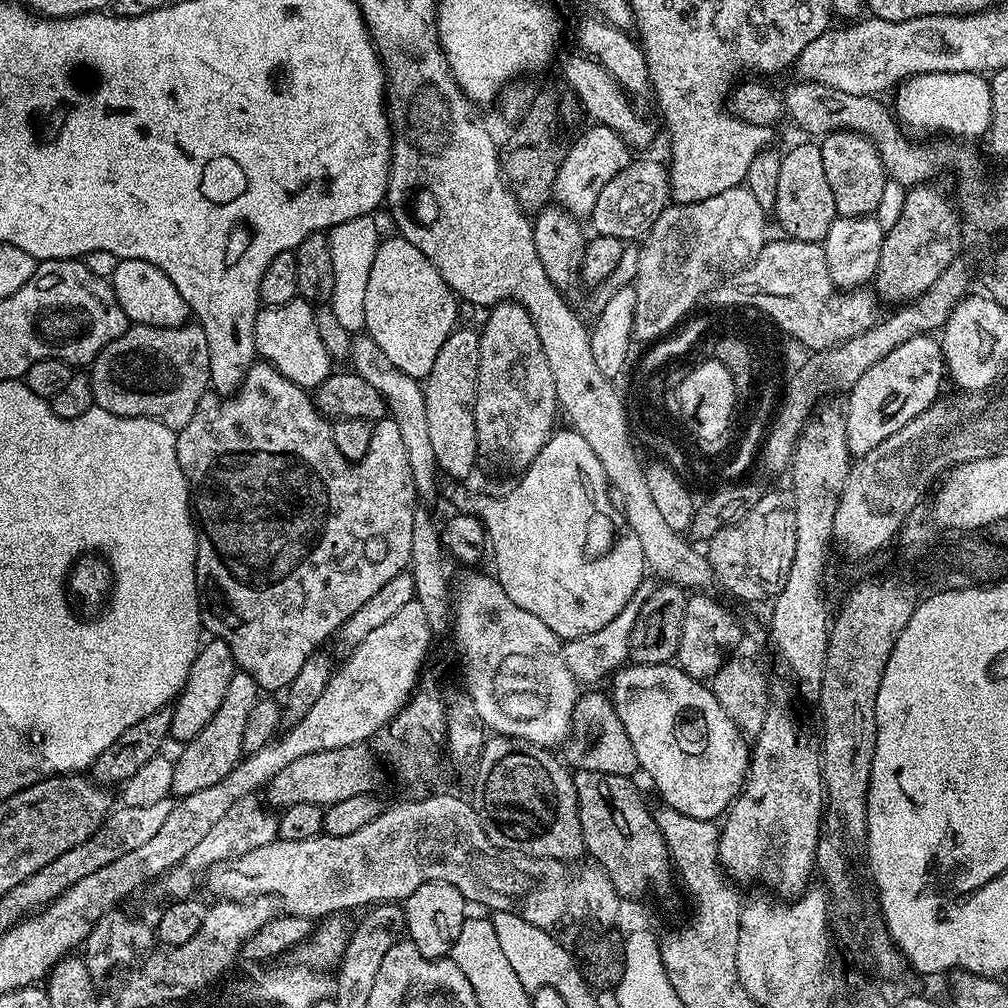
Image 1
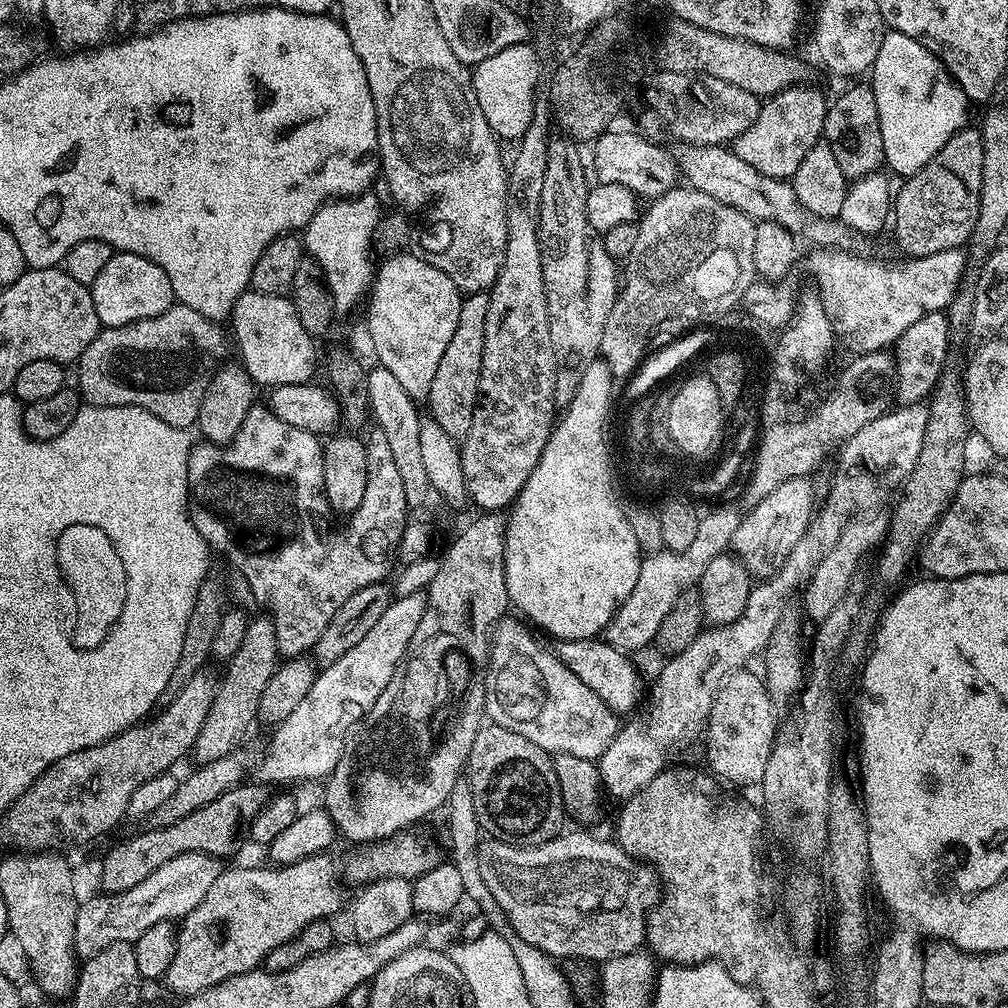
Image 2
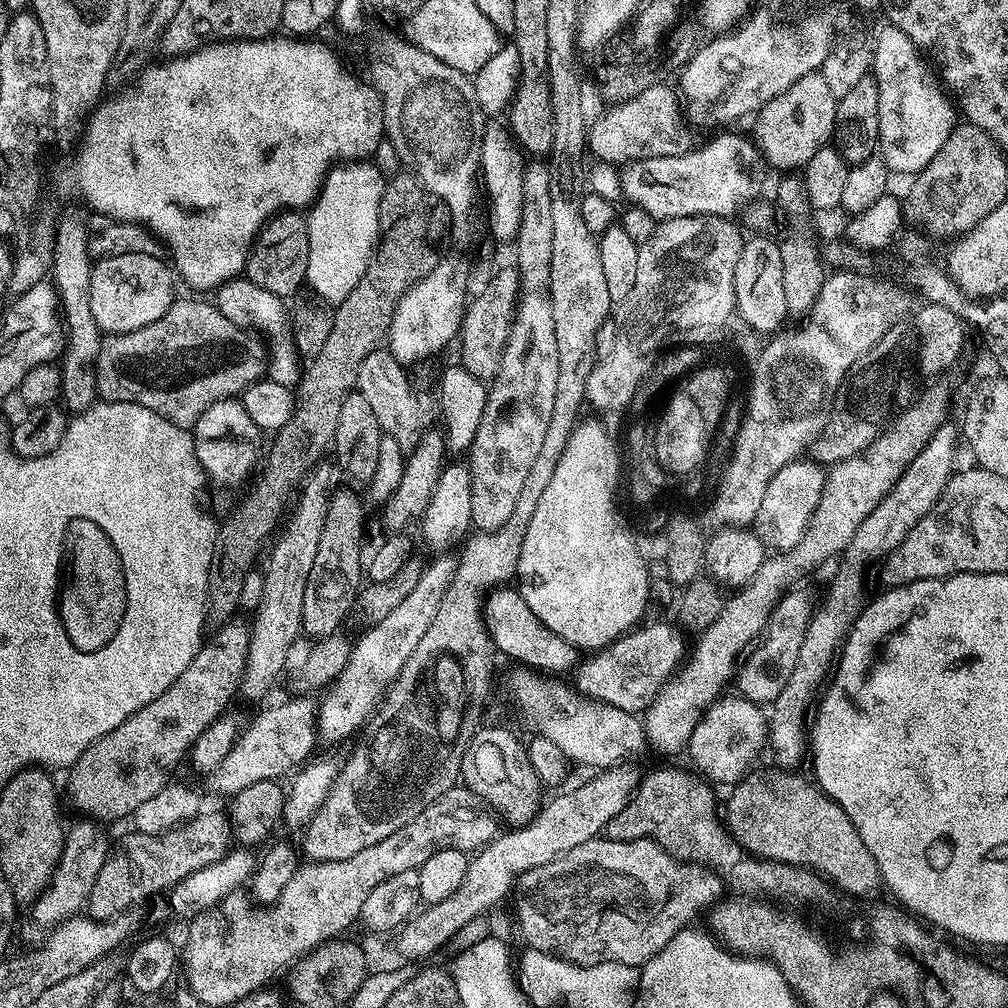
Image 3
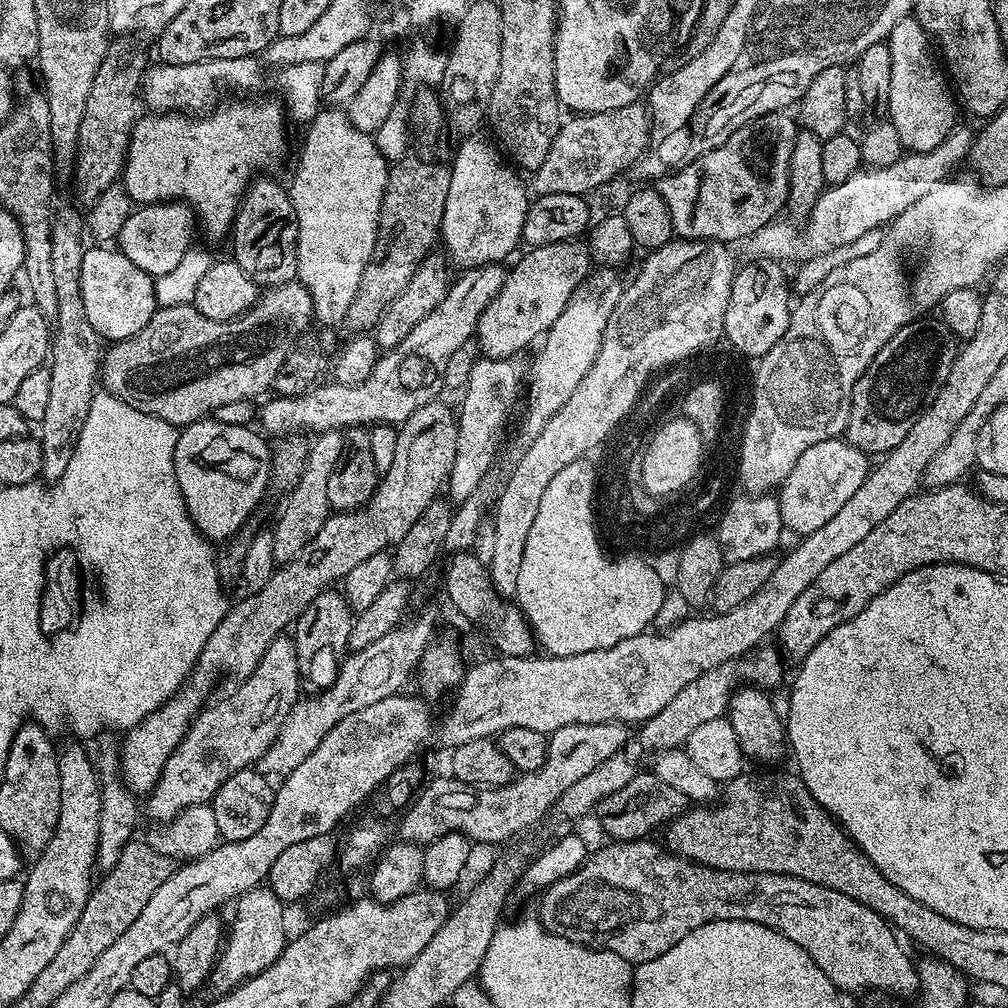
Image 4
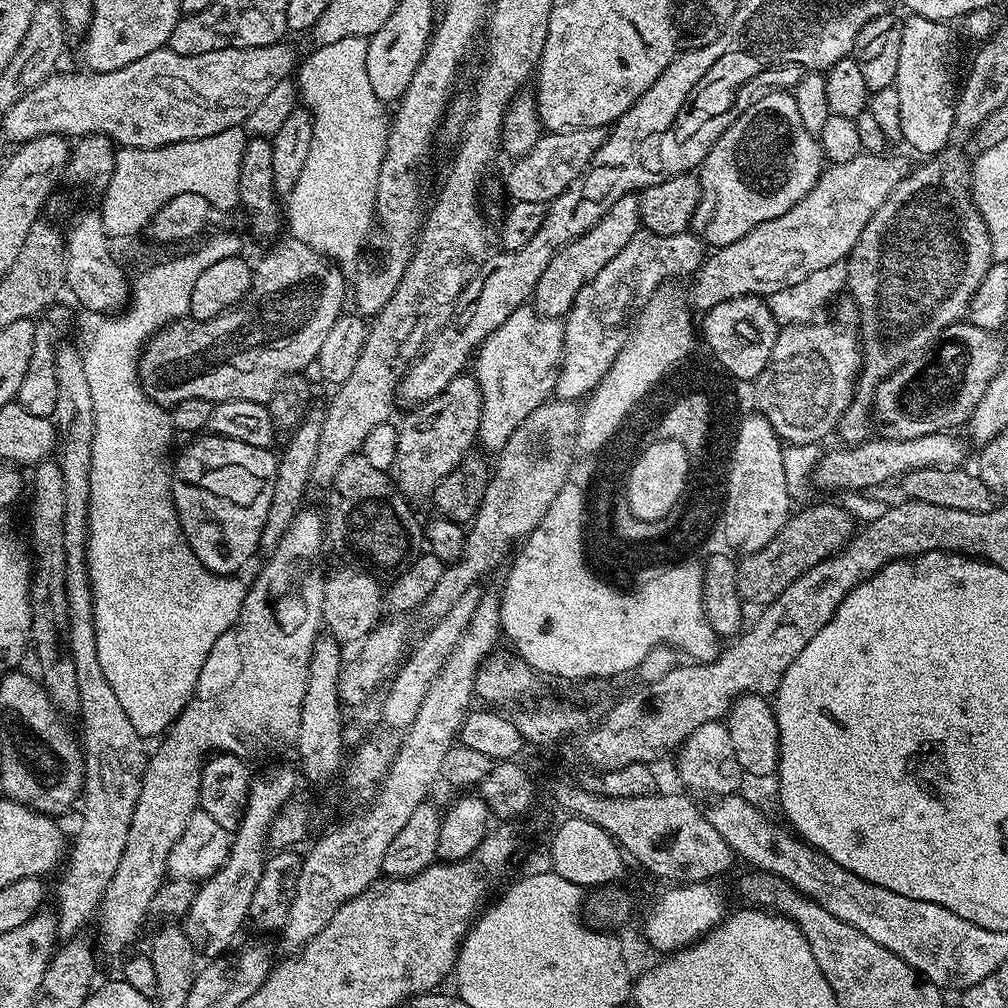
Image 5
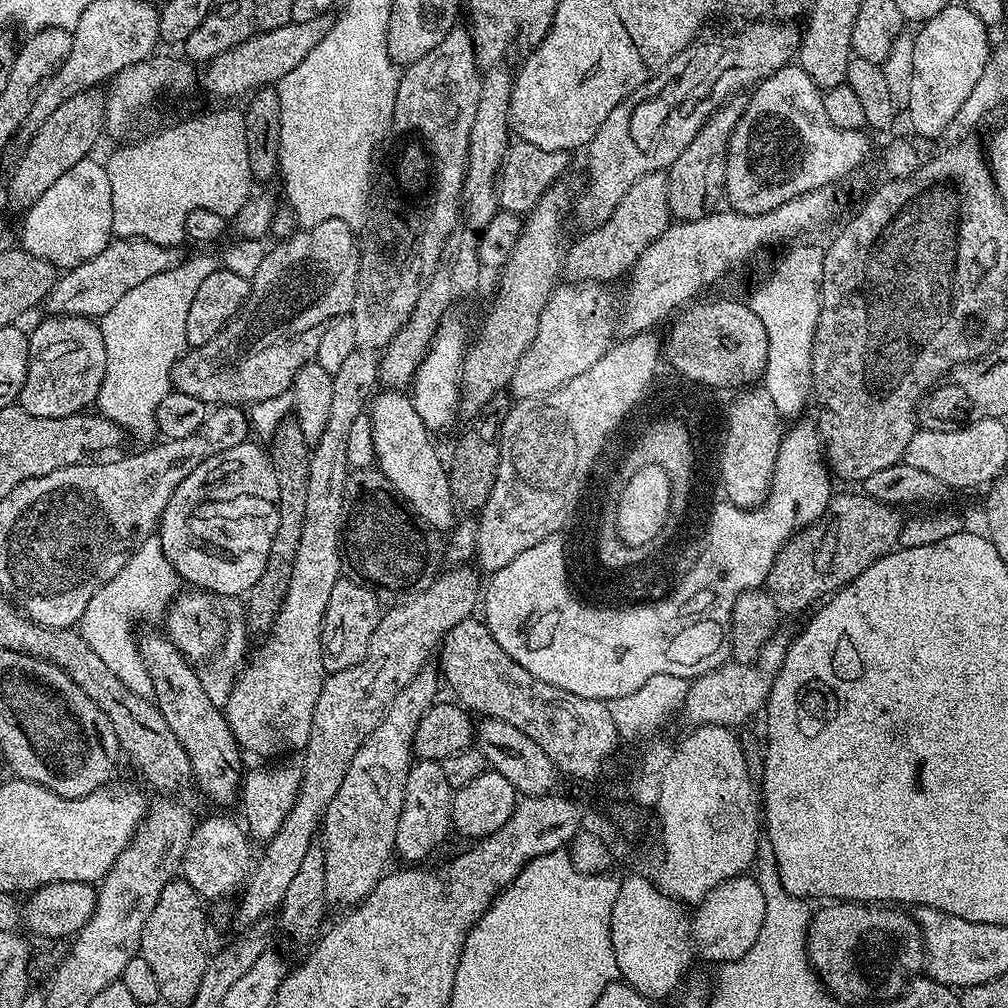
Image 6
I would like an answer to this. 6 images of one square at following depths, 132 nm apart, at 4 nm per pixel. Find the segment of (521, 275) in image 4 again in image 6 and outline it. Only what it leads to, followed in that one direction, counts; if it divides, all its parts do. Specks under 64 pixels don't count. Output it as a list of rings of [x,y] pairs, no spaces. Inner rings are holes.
[[[648,172],[618,202],[614,214],[602,226],[583,233],[584,237],[564,254],[562,276],[576,286],[585,284],[611,285],[611,280],[627,277],[638,262],[642,250],[650,246],[673,223],[668,209],[668,178],[664,172]]]

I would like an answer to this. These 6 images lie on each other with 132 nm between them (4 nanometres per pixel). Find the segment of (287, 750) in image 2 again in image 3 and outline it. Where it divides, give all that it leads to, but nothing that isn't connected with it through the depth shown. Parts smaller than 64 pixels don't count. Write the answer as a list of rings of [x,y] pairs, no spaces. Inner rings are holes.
[[[442,554],[433,560],[436,561],[429,568],[421,571],[414,591],[392,613],[386,614],[382,622],[371,625],[360,641],[352,644],[350,658],[323,693],[324,701],[318,704],[315,728],[321,741],[324,739],[328,744],[340,744],[347,736],[353,737],[363,729],[368,717],[376,711],[388,687],[410,658],[410,650],[418,646],[422,634],[426,634],[430,622],[434,622],[434,614],[438,614],[438,606],[442,606],[442,597],[454,576],[457,557]]]

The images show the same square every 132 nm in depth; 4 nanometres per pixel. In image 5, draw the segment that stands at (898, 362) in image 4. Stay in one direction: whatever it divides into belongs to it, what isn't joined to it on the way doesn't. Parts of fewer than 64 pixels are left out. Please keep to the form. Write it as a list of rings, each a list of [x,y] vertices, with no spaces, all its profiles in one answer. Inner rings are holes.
[[[971,322],[951,324],[946,329],[945,344],[940,352],[921,352],[878,385],[872,395],[875,431],[880,431],[877,433],[886,440],[906,440],[947,433],[956,430],[954,428],[963,429],[1006,358],[1004,344],[996,336],[995,331],[974,326]],[[936,376],[938,380],[928,389]]]

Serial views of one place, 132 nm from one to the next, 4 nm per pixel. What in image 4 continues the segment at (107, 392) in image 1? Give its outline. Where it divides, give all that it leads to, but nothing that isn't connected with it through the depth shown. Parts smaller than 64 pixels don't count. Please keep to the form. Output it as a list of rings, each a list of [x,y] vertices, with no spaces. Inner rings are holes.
[[[299,282],[290,284],[279,284],[274,291],[268,290],[261,295],[249,312],[245,312],[242,316],[237,316],[235,320],[211,320],[206,318],[193,308],[191,304],[179,304],[178,306],[170,306],[169,308],[157,307],[156,313],[150,318],[150,322],[146,322],[146,326],[142,326],[142,330],[138,330],[138,334],[134,334],[125,340],[115,341],[111,345],[112,348],[103,353],[102,356],[102,384],[107,391],[118,399],[124,400],[130,406],[134,406],[138,410],[142,410],[146,414],[154,414],[158,418],[162,418],[166,422],[183,426],[185,424],[193,424],[195,420],[203,420],[209,414],[212,414],[216,407],[226,406],[226,402],[238,402],[239,400],[255,401],[256,396],[263,397],[269,391],[274,382],[274,378],[279,372],[283,372],[284,363],[286,362],[286,354],[290,354],[290,350],[296,345],[300,337],[309,331],[308,328],[314,324],[314,313],[312,311],[312,299],[308,293],[308,287]]]

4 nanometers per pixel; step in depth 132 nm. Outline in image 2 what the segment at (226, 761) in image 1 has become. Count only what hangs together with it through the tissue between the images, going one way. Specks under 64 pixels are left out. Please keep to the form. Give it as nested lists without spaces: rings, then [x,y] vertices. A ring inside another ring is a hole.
[[[253,619],[249,623],[246,638],[242,638],[242,646],[238,646],[238,654],[227,661],[224,681],[215,689],[210,714],[206,714],[206,722],[202,722],[202,731],[196,739],[194,757],[197,765],[218,762],[220,758],[233,755],[237,751],[235,748],[247,738],[252,724],[257,723],[256,711],[262,690],[266,690],[266,682],[270,682],[278,667],[276,631],[271,619],[263,619]]]

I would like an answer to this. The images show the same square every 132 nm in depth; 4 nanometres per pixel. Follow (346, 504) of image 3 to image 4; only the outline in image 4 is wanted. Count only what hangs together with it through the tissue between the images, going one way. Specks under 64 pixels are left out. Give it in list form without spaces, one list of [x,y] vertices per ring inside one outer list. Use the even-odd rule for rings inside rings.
[[[329,590],[320,592],[306,610],[302,610],[300,617],[294,621],[296,636],[296,657],[300,667],[300,678],[305,685],[313,688],[316,694],[324,691],[340,677],[340,665],[349,651],[350,630],[354,613],[348,607],[343,595],[339,591]]]

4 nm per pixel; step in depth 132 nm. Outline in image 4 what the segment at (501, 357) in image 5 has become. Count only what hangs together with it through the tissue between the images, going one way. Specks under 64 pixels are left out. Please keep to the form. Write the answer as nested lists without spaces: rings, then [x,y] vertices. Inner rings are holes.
[[[480,358],[480,361],[468,372],[468,389],[464,392],[464,401],[458,407],[458,450],[454,458],[454,466],[448,475],[446,492],[453,501],[459,502],[470,498],[474,490],[478,490],[478,482],[482,482],[484,475],[490,470],[490,466],[496,461],[496,454],[502,447],[500,435],[508,424],[508,415],[516,404],[516,399],[522,396],[522,376],[520,380],[520,368],[515,359],[489,360]]]

